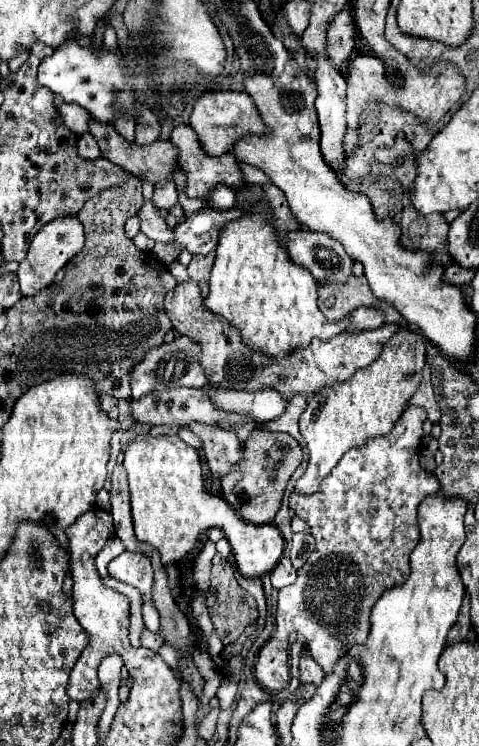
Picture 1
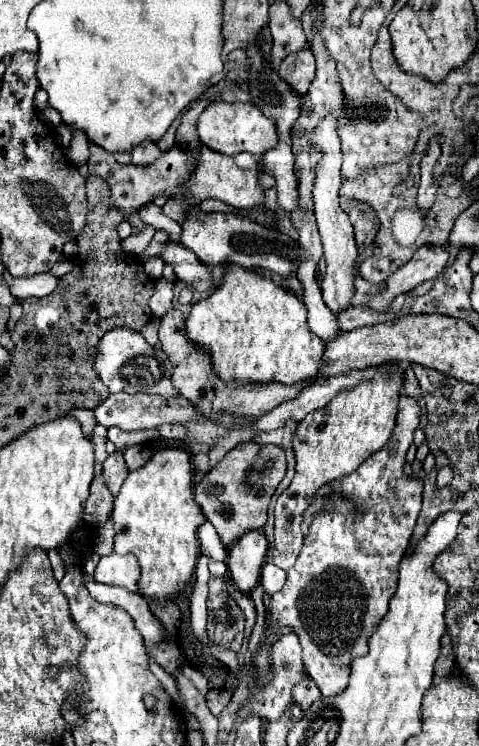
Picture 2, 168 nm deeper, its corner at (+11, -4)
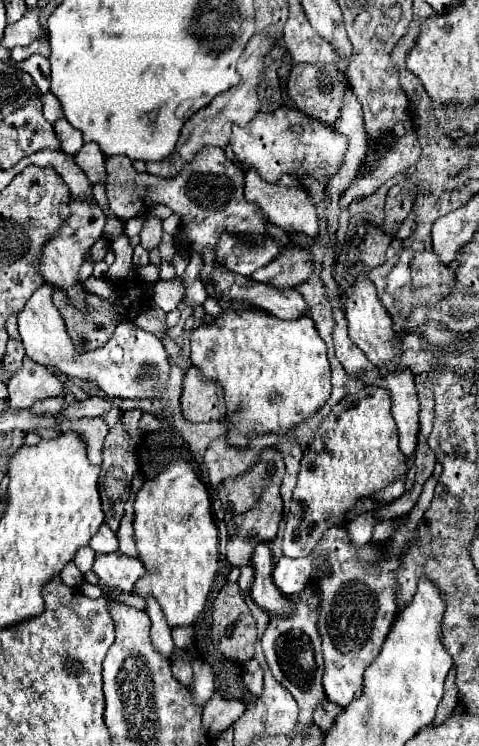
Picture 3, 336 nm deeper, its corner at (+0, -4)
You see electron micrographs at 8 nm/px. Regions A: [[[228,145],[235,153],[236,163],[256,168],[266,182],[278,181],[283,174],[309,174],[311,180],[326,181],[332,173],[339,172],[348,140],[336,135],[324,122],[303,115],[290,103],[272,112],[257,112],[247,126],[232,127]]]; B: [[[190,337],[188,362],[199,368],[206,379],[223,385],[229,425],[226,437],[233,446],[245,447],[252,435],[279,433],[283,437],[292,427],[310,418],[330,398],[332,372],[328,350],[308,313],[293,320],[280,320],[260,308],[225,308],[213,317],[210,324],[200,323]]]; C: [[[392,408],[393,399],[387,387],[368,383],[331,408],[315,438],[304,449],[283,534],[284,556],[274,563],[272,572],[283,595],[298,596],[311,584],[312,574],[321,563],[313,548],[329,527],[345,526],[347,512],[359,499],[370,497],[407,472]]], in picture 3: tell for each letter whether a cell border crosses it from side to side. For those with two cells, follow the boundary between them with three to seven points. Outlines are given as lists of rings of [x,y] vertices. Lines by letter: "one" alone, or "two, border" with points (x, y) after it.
A: one
B: one
C: two, border (312, 552), (305, 557), (296, 558), (284, 555)

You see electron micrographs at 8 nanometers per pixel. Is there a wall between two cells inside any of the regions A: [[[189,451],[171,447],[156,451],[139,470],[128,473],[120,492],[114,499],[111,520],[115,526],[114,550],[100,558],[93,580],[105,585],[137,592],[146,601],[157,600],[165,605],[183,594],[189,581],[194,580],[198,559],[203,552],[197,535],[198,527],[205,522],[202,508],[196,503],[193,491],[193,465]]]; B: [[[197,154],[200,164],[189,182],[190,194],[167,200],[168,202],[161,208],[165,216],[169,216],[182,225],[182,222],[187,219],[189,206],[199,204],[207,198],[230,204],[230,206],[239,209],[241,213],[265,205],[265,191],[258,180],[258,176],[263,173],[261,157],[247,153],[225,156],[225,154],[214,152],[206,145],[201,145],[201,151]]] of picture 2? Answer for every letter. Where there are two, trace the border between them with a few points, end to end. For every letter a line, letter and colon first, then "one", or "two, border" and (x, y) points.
A: two, border (112, 551), (122, 554), (130, 552), (135, 556), (140, 569), (136, 583), (137, 591)
B: one

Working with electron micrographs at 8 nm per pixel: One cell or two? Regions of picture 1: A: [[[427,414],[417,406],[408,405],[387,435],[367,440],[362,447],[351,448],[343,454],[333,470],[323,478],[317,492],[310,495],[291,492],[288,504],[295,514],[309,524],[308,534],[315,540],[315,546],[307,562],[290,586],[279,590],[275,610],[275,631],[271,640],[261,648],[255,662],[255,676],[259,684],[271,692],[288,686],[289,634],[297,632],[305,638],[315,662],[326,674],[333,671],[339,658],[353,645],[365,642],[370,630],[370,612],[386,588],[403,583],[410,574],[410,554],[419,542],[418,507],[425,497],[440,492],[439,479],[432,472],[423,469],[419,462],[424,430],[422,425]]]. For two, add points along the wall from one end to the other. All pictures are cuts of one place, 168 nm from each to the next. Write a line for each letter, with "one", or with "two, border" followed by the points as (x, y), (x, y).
A: one

